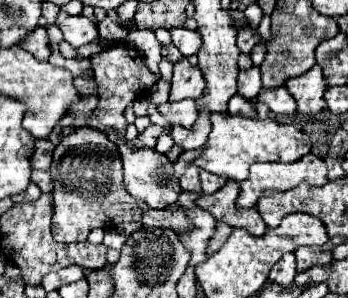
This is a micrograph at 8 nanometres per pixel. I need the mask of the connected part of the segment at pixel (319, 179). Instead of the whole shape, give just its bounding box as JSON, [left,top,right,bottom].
[237,154,327,208]

